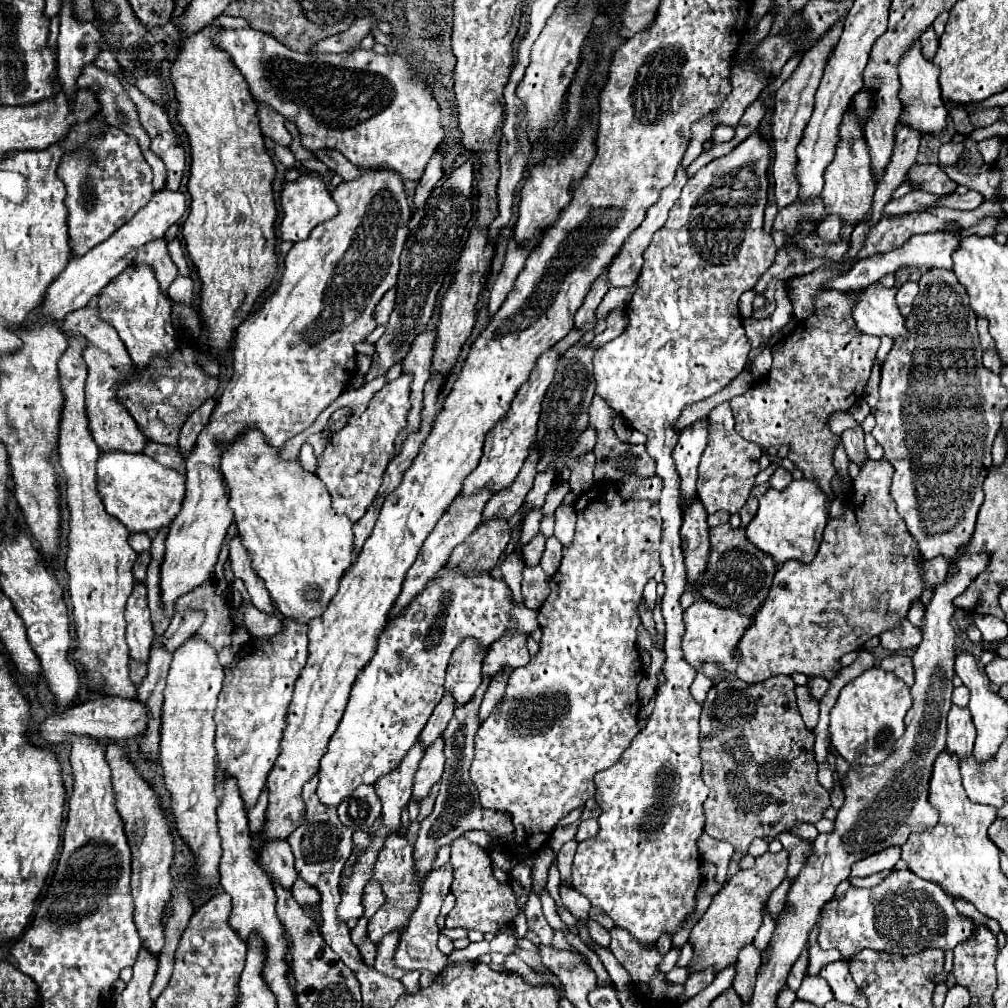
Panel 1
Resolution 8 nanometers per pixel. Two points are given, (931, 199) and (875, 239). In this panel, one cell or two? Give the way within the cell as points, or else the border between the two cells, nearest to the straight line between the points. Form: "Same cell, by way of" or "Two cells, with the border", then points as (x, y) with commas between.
Two cells, with the border (883, 216), (900, 217), (901, 215), (906, 215), (907, 213), (913, 213), (913, 211), (920, 211), (933, 207)

